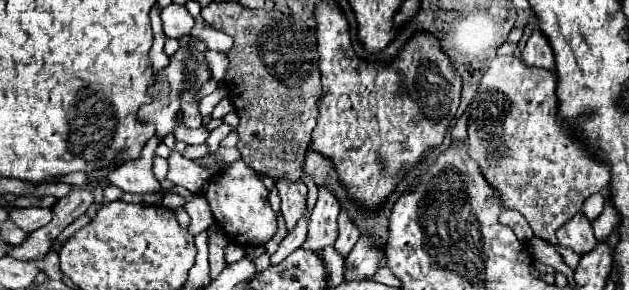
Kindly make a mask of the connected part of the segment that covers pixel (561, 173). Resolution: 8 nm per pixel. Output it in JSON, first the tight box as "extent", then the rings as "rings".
{"extent":[467,56,609,268],"rings":[[[497,56],[487,74],[483,76],[475,98],[471,102],[471,116],[467,120],[467,146],[471,160],[477,162],[483,178],[501,192],[501,204],[507,210],[517,210],[525,220],[529,222],[533,234],[537,238],[547,240],[557,248],[557,252],[563,256],[563,262],[569,268],[575,268],[575,264],[581,260],[575,252],[561,248],[557,242],[555,232],[571,220],[581,210],[581,204],[585,198],[589,198],[595,192],[603,192],[609,184],[609,168],[607,164],[599,162],[591,152],[583,146],[581,140],[577,140],[565,126],[565,122],[557,116],[557,96],[555,96],[555,72],[543,72],[535,68],[527,68],[519,58],[515,56]]]}

